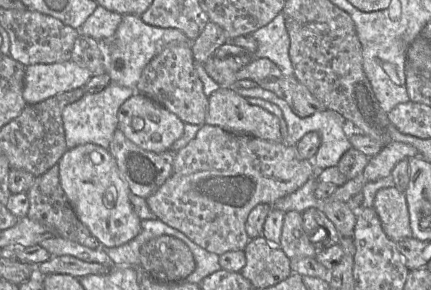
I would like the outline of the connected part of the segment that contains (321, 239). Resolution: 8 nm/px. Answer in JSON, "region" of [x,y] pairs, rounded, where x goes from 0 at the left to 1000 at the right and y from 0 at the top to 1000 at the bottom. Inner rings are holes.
{"region":[[[715,717],[701,734],[703,790],[735,862],[784,841],[791,821],[775,769],[747,721]]]}

